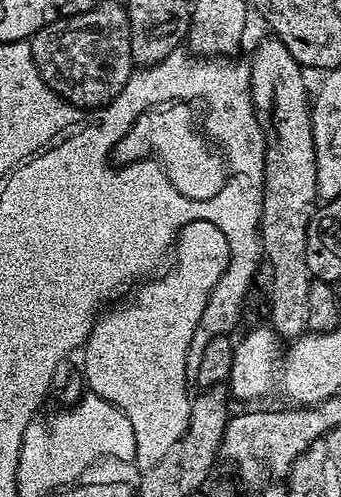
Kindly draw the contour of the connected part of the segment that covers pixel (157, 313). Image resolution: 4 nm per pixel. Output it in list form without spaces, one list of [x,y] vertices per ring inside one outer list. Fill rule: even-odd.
[[[195,220],[180,230],[174,245],[174,256],[175,252],[176,265],[161,280],[152,278],[141,283],[135,289],[136,293],[133,291],[127,298],[113,303],[97,319],[82,349],[83,383],[89,393],[112,403],[130,420],[136,443],[134,464],[140,467],[141,473],[158,466],[158,462],[174,450],[174,442],[186,434],[193,401],[193,397],[188,396],[190,373],[186,370],[186,354],[190,350],[190,342],[194,342],[194,334],[198,331],[198,322],[202,322],[208,299],[222,274],[226,274],[226,266],[230,266],[230,242],[226,242],[226,234],[205,220]]]

